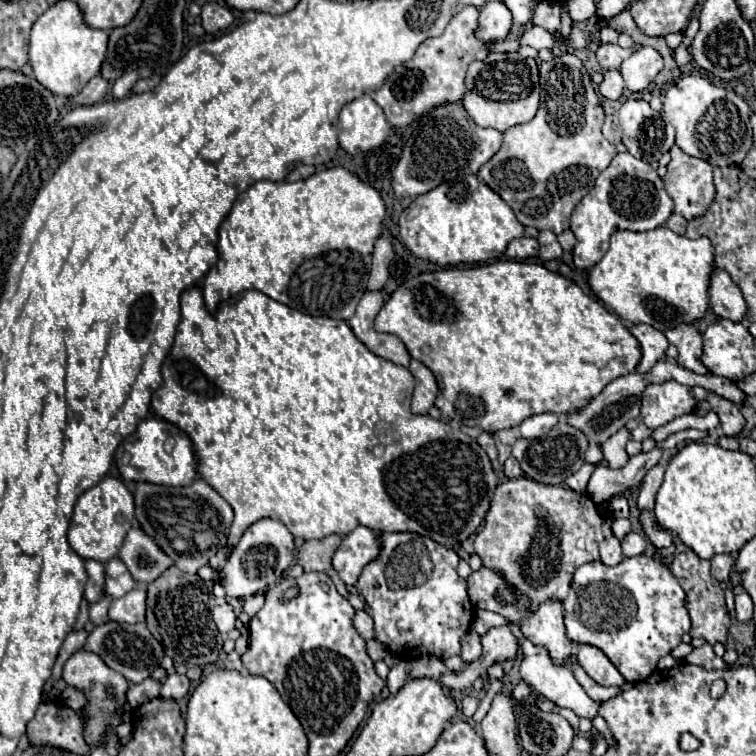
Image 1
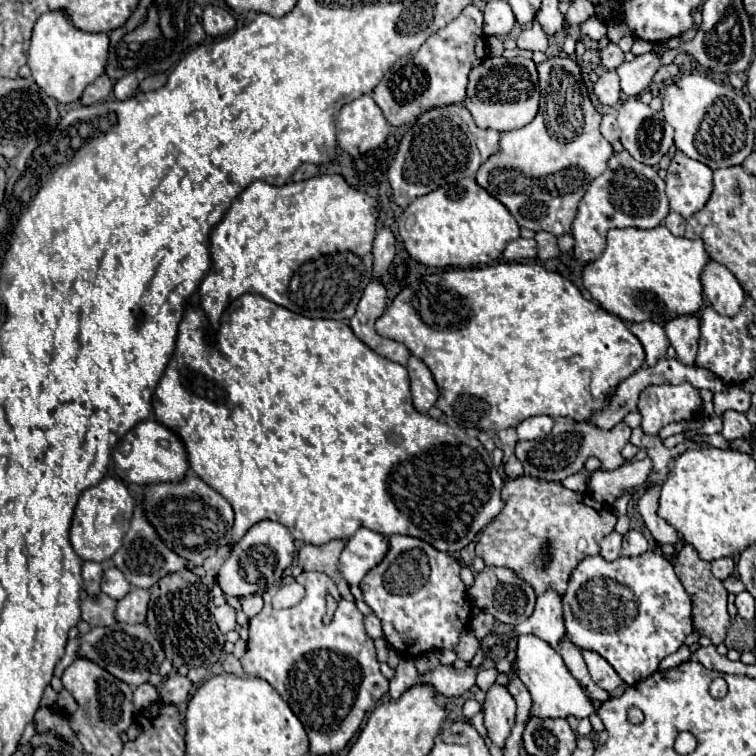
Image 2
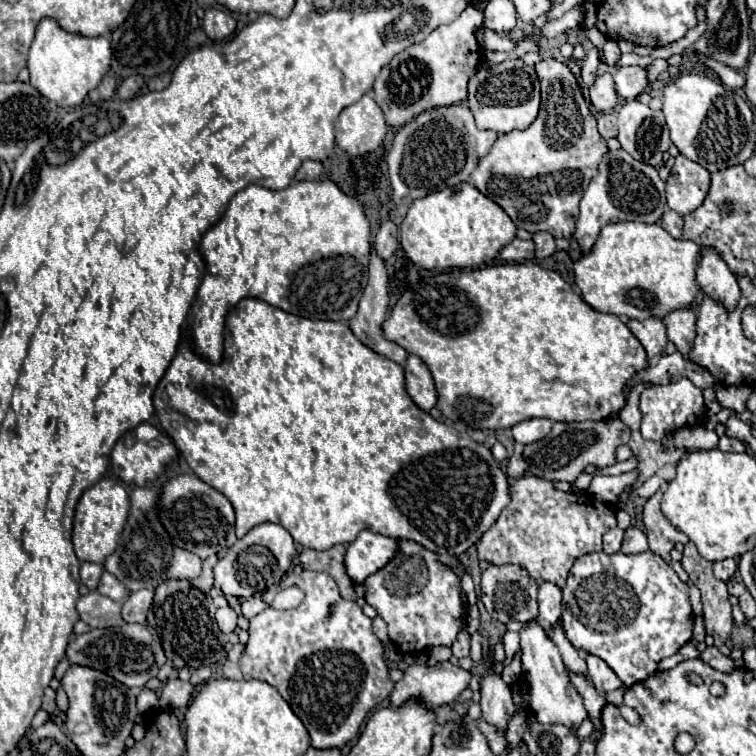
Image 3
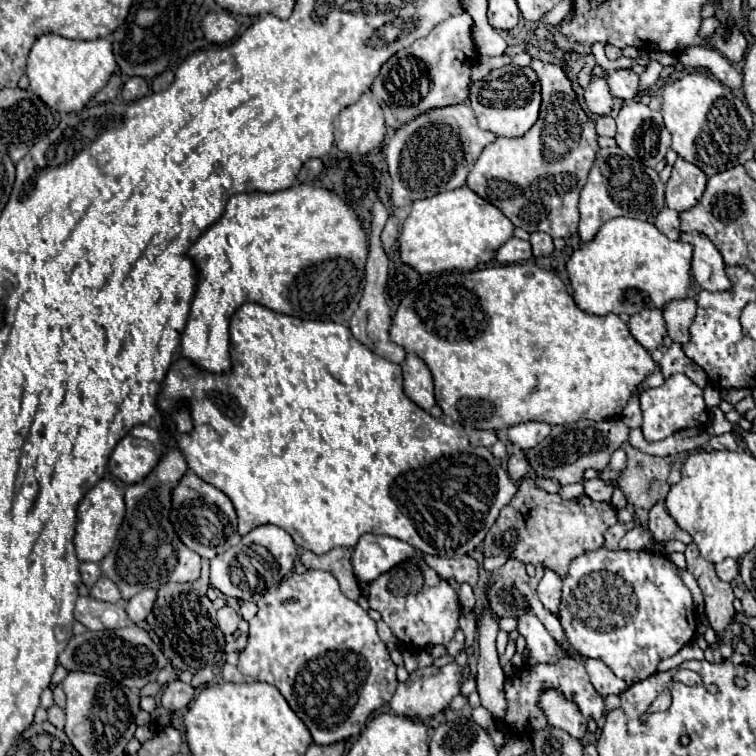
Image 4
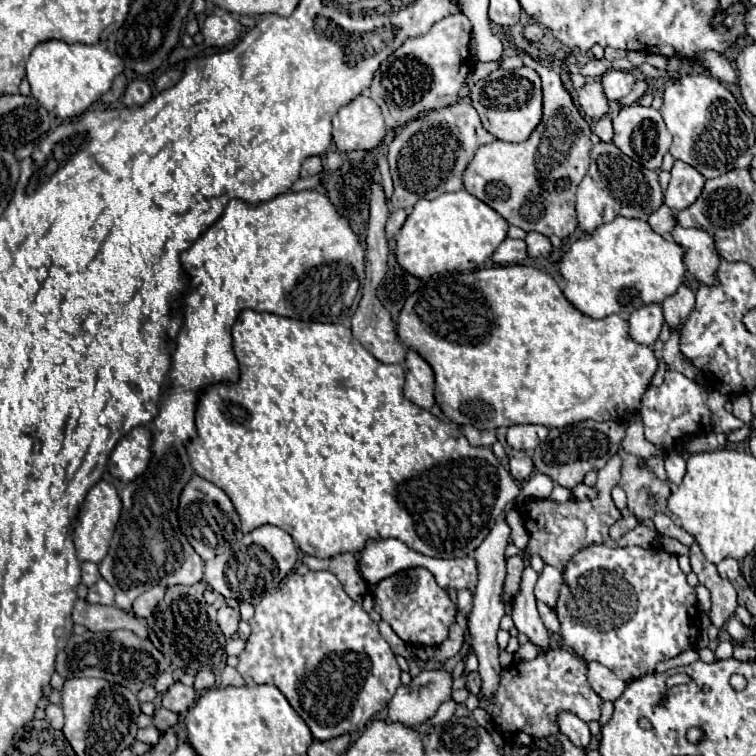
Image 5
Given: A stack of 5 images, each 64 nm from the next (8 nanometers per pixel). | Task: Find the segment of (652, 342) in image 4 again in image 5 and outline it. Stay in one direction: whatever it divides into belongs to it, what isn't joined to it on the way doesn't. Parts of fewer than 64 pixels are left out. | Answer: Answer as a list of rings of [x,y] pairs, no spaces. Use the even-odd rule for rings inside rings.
[[[646,304],[630,314],[630,336],[646,346],[652,346],[664,324],[660,304]]]

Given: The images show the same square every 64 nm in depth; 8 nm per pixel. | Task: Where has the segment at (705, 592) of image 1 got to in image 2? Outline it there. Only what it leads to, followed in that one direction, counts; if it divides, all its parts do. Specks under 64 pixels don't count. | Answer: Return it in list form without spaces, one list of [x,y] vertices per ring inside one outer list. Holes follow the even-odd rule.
[[[684,544],[684,548],[682,548],[682,550],[678,552],[678,556],[676,556],[676,566],[674,566],[674,570],[676,570],[678,578],[682,580],[686,592],[694,596],[694,610],[692,610],[694,628],[698,628],[698,632],[700,632],[702,636],[708,636],[714,646],[722,644],[724,638],[726,638],[726,632],[728,632],[728,628],[730,628],[730,614],[728,614],[728,608],[726,608],[728,592],[726,592],[726,588],[722,586],[722,582],[712,576],[712,572],[710,572],[710,562],[702,560],[692,544]]]

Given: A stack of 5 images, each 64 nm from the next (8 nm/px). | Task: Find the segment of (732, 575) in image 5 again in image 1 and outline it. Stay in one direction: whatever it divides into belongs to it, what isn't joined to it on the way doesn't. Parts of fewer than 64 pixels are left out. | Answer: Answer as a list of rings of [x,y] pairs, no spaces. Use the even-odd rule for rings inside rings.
[[[720,554],[720,556],[714,556],[712,560],[712,576],[716,578],[716,580],[726,580],[728,576],[730,576],[730,572],[732,572],[732,568],[734,568],[734,560],[732,560],[732,556],[726,556],[726,554]]]

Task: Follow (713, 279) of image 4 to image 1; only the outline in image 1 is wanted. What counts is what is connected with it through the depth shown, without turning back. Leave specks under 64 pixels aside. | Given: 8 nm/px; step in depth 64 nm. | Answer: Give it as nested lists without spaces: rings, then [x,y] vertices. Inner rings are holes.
[[[714,268],[710,276],[710,308],[716,316],[738,322],[746,312],[746,300],[740,288],[732,282],[730,274],[722,268]]]

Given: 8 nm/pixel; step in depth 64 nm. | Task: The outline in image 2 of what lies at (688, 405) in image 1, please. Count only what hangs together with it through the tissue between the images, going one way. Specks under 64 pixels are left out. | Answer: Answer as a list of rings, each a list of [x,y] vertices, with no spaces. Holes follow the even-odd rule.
[[[684,382],[684,384],[668,384],[668,386],[648,386],[640,392],[640,400],[638,400],[638,410],[642,414],[642,430],[644,434],[650,436],[658,436],[658,432],[672,424],[672,422],[682,422],[682,420],[696,420],[700,416],[702,410],[702,398],[698,388],[694,388],[692,384]]]

